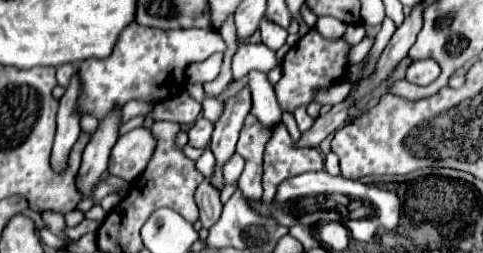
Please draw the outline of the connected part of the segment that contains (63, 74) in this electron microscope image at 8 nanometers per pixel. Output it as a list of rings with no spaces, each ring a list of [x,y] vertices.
[[[70,64],[70,66],[58,66],[58,68],[56,68],[58,84],[60,84],[62,88],[66,88],[66,86],[70,84],[70,78],[74,76],[74,72],[76,72],[76,66],[74,66],[74,64]]]

